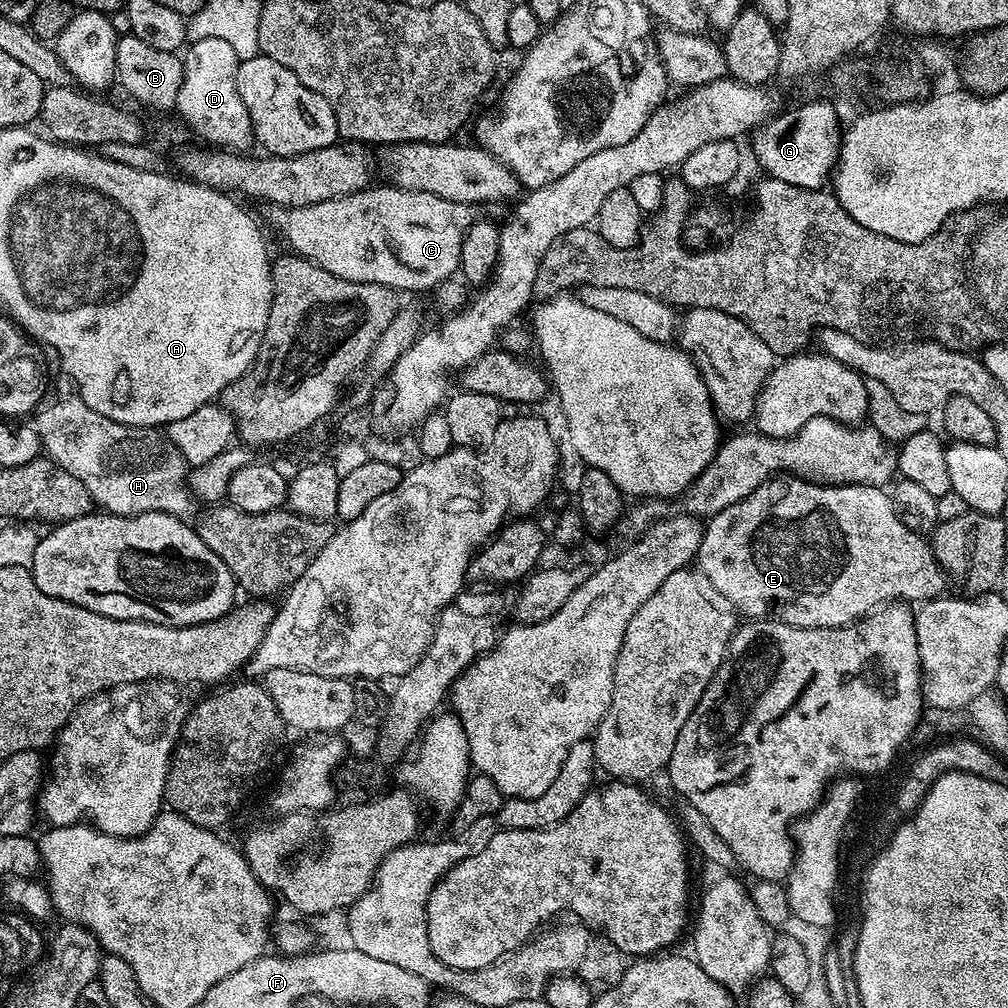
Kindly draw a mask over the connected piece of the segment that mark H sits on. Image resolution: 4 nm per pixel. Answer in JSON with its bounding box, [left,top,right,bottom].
[34,394,194,518]

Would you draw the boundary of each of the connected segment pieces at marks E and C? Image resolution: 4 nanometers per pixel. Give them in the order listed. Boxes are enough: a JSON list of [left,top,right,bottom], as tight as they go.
[[695,474,950,628],[263,186,474,294]]

